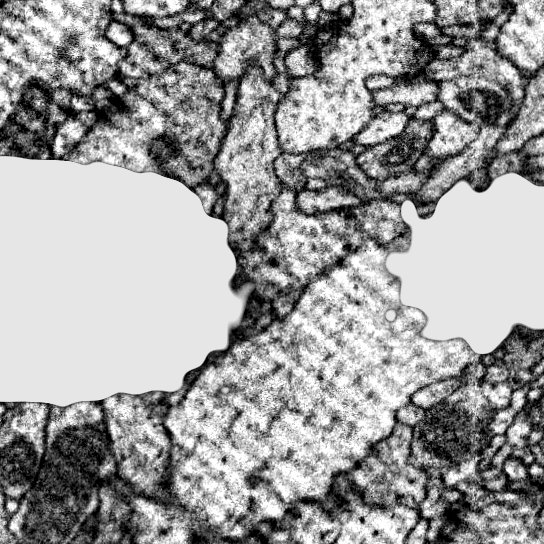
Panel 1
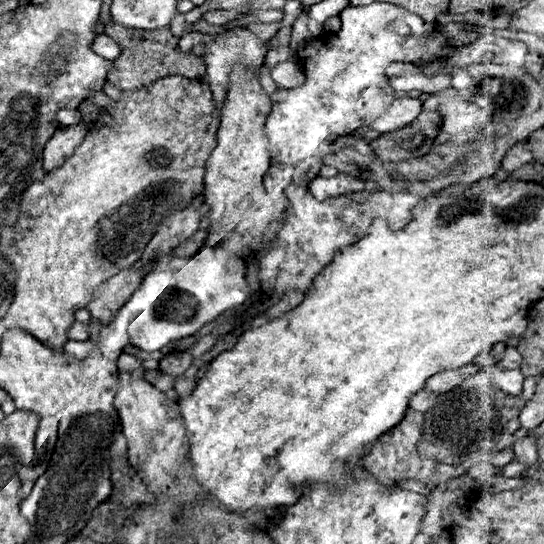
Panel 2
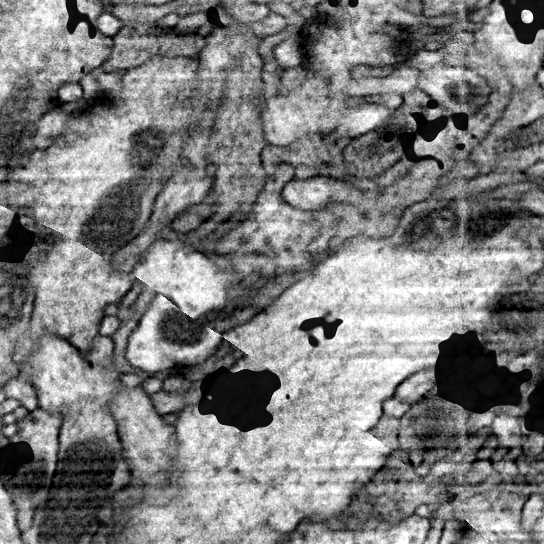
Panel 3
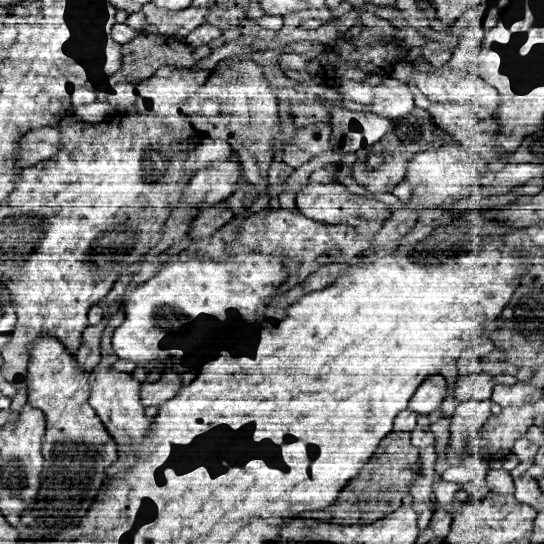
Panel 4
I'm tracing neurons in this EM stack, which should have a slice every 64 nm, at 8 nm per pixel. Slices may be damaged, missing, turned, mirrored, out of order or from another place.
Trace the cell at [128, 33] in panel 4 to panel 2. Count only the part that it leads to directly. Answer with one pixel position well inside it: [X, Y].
[103, 45]

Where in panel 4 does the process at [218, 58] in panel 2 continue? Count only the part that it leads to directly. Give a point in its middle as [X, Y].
[236, 105]

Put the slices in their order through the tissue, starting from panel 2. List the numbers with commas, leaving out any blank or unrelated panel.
2, 1, 3, 4

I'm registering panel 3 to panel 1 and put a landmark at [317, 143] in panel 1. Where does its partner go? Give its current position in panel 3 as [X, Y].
[304, 134]

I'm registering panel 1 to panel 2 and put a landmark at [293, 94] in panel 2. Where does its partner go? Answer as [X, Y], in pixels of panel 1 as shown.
[305, 81]

